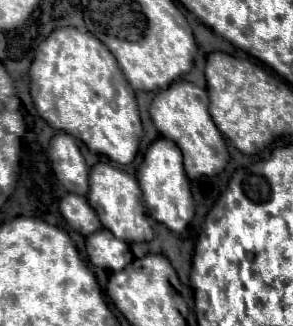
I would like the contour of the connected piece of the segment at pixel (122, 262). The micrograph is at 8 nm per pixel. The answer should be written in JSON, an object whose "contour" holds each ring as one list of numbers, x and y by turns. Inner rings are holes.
{"contour":[[105,228,93,232,93,236,87,238,87,256,91,264,111,272,123,270,133,260,129,244,123,240,117,240]]}

